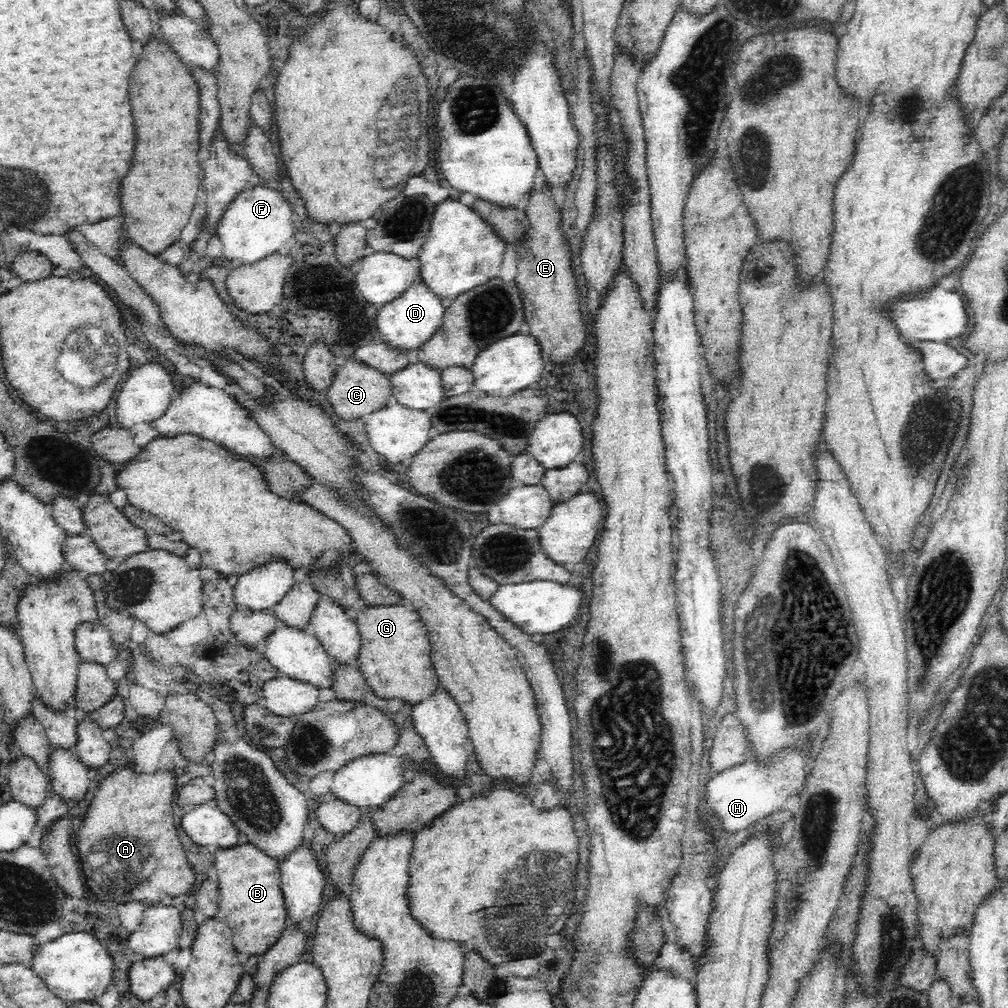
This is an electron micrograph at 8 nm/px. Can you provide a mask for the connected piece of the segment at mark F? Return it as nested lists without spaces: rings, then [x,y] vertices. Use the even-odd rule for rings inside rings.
[[[261,184],[247,187],[236,195],[224,211],[217,228],[217,237],[223,244],[221,258],[238,260],[241,264],[252,264],[274,254],[295,236],[292,206],[284,195],[272,186]]]

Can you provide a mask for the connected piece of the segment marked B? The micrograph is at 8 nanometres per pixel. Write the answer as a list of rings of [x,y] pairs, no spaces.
[[[245,841],[234,848],[218,849],[215,853],[218,871],[219,911],[216,918],[223,919],[234,937],[234,949],[251,958],[263,956],[278,943],[286,922],[286,903],[280,888],[279,861],[264,854]]]

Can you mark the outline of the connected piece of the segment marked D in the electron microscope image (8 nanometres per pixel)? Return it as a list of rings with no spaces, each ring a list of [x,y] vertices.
[[[425,282],[412,284],[398,298],[378,307],[375,317],[378,333],[386,343],[390,344],[390,347],[406,348],[406,351],[413,353],[440,328],[445,310],[441,300]]]

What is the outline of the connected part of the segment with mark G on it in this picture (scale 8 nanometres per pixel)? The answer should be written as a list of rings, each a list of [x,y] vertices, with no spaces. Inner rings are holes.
[[[357,574],[355,579],[353,584],[358,588],[359,598],[366,604],[356,619],[360,633],[358,668],[366,682],[383,699],[398,699],[413,705],[428,698],[440,686],[431,661],[428,629],[415,610],[398,593],[380,583],[376,575]]]

